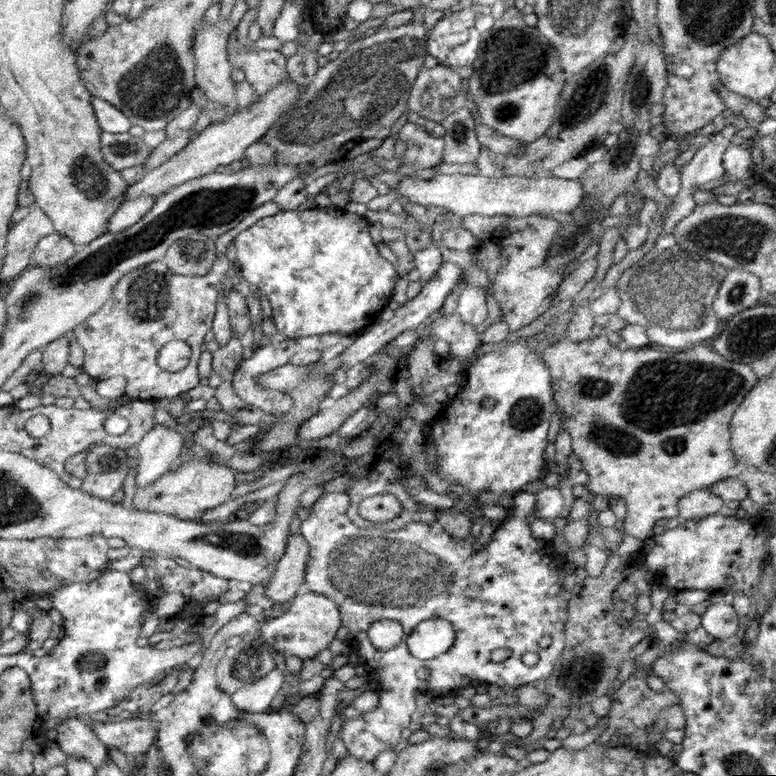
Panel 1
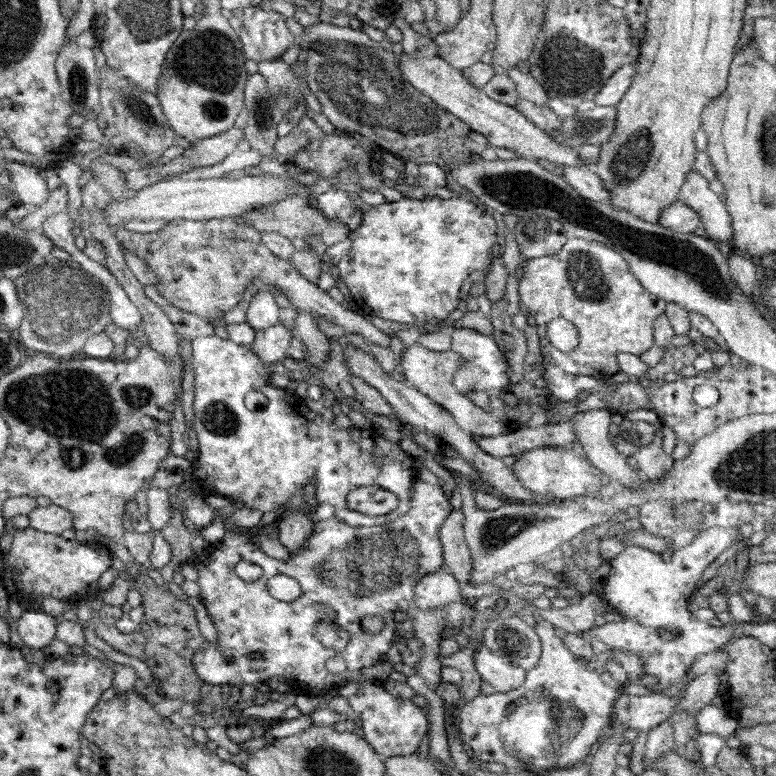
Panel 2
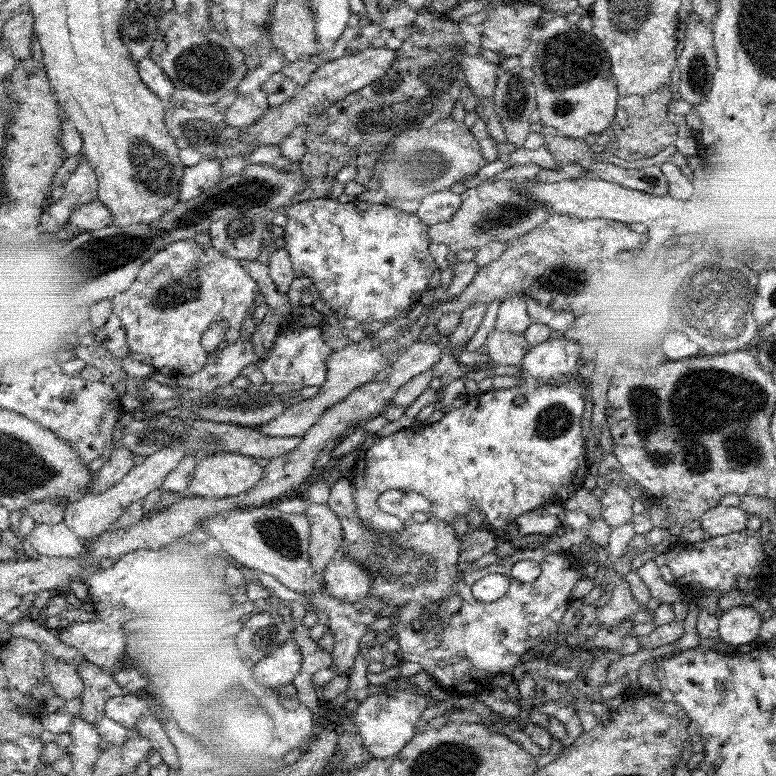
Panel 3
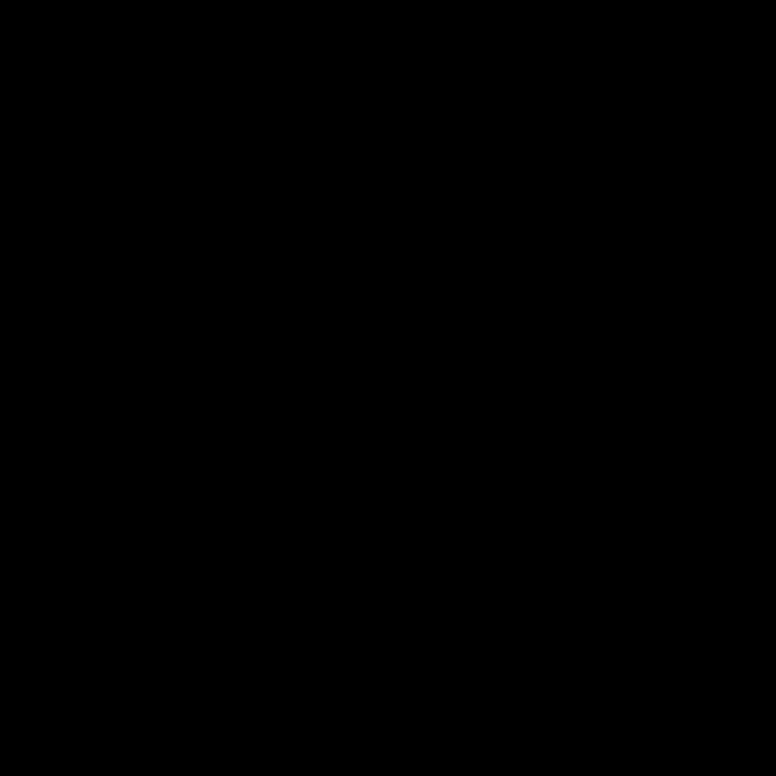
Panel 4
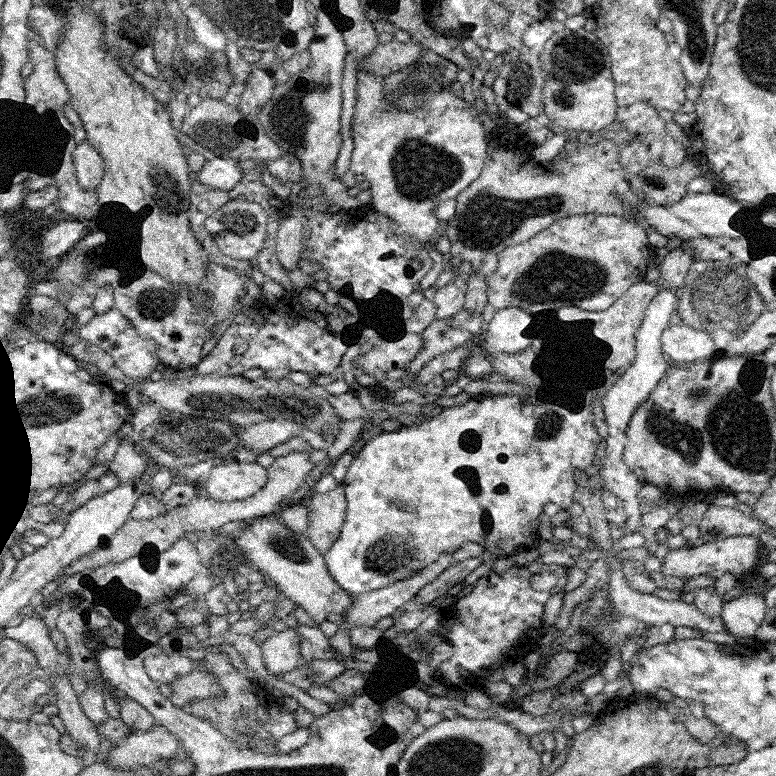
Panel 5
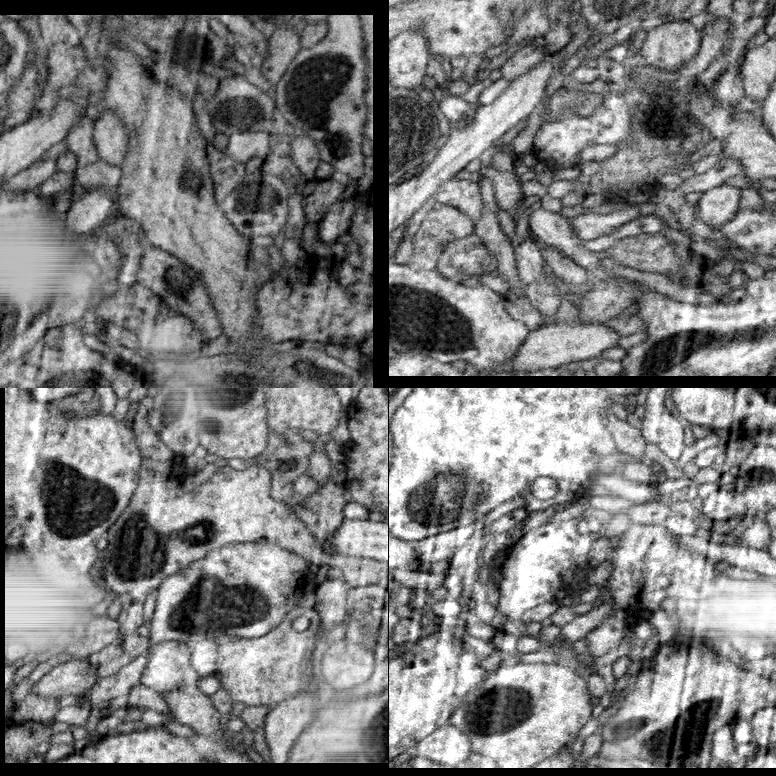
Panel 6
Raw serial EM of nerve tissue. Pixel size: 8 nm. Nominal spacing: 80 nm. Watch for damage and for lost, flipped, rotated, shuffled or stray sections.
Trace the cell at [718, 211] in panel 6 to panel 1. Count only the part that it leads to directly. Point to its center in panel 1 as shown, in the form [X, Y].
[256, 698]

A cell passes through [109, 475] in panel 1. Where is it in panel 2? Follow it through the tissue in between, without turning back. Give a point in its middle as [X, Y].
[651, 462]

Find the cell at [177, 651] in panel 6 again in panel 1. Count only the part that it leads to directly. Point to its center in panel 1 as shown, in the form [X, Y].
[472, 309]

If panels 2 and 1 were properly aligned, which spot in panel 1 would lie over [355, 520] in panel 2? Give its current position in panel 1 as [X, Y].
[396, 527]

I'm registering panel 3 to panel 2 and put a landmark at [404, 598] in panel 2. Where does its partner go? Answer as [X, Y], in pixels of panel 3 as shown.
[371, 598]

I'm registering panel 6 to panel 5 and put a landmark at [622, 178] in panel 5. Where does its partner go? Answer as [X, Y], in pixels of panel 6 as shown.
[275, 504]

